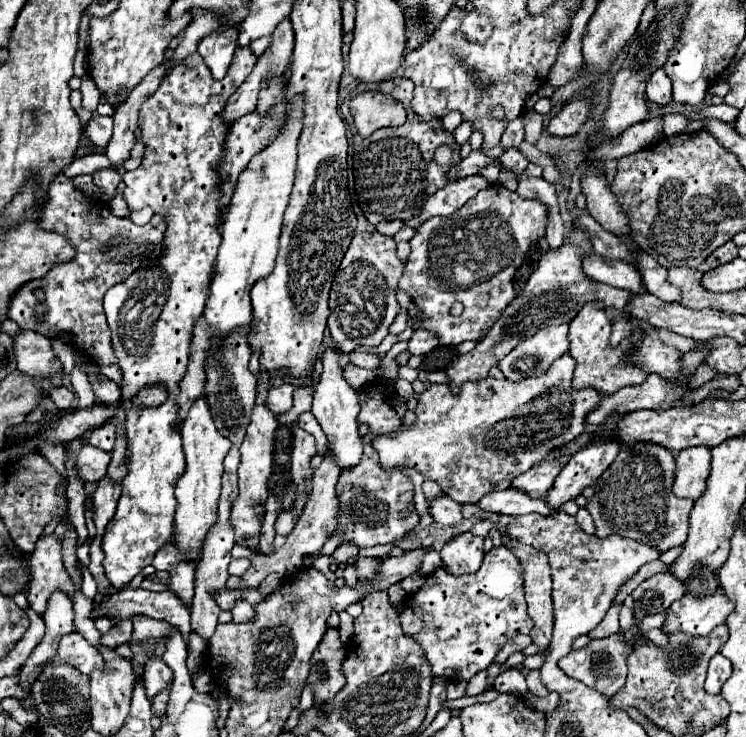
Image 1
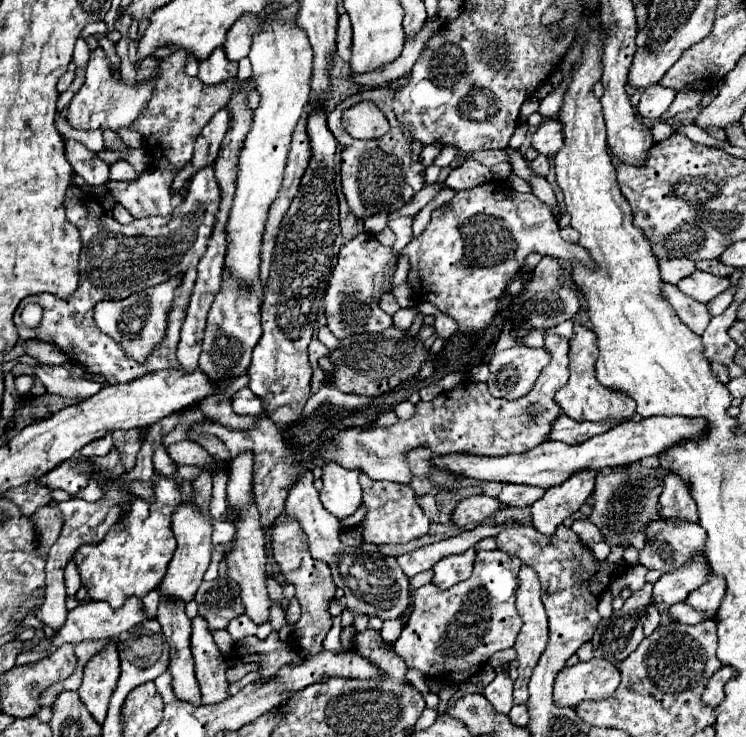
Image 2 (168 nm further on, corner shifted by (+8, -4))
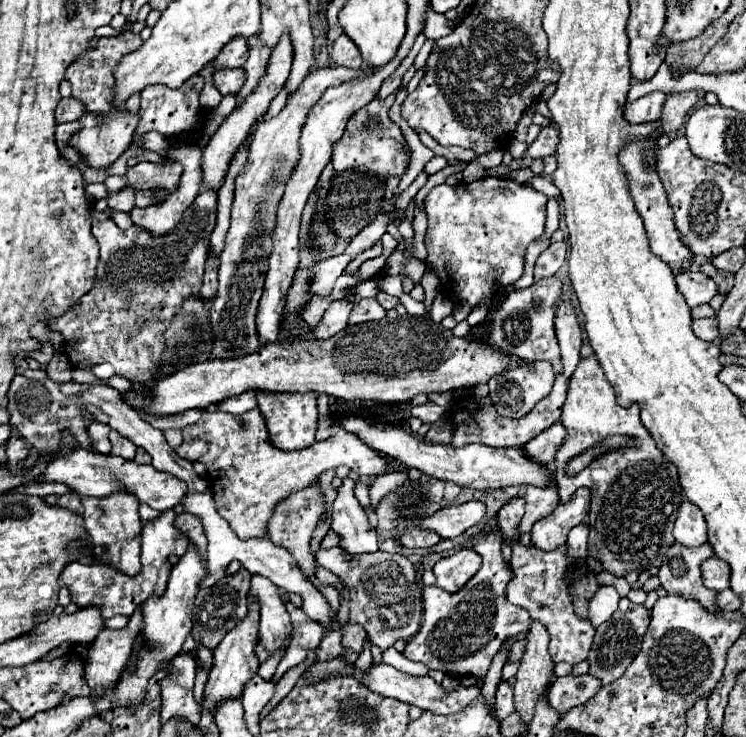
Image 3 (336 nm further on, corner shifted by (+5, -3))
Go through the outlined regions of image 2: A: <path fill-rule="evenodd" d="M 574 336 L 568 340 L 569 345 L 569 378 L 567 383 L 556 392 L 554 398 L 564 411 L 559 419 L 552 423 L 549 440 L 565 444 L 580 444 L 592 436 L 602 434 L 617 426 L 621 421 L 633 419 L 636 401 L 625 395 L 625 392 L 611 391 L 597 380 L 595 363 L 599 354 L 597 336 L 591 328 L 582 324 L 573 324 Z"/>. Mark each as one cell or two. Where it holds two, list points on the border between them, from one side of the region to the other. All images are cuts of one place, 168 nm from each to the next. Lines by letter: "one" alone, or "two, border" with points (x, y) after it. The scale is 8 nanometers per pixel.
A: two, border (564, 415), (576, 420), (602, 421), (613, 418), (619, 421)

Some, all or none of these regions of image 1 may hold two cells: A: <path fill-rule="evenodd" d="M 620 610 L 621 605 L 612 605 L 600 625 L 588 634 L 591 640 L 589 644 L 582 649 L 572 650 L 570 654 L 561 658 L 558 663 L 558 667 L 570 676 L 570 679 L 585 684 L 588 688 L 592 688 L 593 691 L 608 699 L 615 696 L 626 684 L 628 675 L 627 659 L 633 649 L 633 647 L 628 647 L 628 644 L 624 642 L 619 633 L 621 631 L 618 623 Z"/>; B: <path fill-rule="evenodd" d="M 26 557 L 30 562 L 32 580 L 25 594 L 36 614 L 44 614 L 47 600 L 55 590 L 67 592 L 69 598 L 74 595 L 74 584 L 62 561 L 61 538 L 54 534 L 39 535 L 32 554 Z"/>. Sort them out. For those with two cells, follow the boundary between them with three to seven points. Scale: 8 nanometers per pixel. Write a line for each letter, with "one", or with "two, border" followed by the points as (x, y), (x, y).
A: two, border (618, 633), (612, 633), (605, 637), (591, 640)
B: one

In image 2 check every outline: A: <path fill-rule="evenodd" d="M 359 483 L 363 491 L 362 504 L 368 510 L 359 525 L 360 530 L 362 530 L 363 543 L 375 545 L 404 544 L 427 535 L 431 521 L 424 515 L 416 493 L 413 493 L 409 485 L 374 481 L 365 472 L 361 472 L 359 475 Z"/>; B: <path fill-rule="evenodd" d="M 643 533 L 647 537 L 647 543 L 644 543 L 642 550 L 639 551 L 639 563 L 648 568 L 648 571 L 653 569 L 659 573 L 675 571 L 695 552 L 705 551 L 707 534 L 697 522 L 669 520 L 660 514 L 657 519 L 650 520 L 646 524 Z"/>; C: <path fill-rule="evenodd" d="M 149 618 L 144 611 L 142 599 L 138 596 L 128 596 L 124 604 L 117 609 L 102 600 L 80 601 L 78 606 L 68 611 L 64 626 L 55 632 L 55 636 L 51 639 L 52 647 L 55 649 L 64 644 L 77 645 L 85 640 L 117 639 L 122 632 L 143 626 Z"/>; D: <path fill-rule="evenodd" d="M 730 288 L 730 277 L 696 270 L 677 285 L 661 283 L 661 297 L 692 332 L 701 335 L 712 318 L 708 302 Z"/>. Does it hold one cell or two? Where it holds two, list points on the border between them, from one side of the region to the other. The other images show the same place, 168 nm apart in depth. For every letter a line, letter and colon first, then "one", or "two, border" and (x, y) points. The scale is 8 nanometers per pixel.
A: one
B: one
C: one
D: two, border (677, 285), (684, 294), (706, 305)

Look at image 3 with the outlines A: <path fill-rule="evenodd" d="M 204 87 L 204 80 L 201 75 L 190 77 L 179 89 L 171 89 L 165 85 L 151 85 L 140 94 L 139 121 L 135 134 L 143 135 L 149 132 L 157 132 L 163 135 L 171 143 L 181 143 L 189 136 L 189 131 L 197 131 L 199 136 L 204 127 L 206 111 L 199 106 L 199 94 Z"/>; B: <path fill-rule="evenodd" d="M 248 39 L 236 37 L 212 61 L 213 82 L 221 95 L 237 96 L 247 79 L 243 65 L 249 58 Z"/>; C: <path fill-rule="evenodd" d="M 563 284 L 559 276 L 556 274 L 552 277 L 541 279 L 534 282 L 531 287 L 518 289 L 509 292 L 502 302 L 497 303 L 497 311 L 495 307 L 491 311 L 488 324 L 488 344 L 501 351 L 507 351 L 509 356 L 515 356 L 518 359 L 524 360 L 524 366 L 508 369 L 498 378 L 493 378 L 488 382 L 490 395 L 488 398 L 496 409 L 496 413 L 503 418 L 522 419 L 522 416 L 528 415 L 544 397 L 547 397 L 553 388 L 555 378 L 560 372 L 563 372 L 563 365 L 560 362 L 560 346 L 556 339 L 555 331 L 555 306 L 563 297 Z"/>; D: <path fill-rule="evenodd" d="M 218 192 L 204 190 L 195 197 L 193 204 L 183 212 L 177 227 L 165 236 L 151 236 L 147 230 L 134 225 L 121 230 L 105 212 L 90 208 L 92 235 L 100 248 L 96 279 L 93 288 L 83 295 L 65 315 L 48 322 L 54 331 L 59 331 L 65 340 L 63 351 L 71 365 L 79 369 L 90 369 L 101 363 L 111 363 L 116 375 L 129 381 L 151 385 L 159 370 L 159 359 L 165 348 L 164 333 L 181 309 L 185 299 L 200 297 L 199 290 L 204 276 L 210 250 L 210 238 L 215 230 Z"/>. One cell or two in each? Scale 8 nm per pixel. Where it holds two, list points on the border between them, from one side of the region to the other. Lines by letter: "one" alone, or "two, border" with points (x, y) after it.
A: one
B: two, border (241, 68), (220, 68), (213, 71)
C: two, border (525, 363), (532, 359), (547, 361), (556, 375)
D: one

